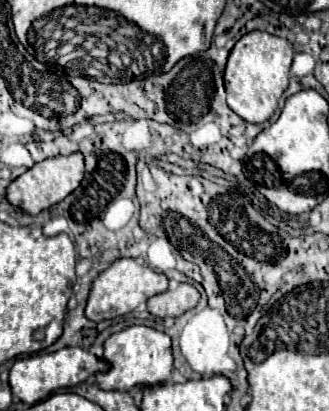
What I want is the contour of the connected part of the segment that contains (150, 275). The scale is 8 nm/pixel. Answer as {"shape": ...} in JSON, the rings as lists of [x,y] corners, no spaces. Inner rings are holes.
{"shape":[[[120,258],[112,262],[104,272],[100,272],[98,278],[92,282],[90,296],[86,302],[86,318],[100,322],[116,316],[124,316],[132,312],[136,306],[140,306],[144,300],[148,300],[150,296],[162,294],[166,288],[168,288],[168,278],[164,274],[154,272],[144,264],[138,264],[134,258]]]}

